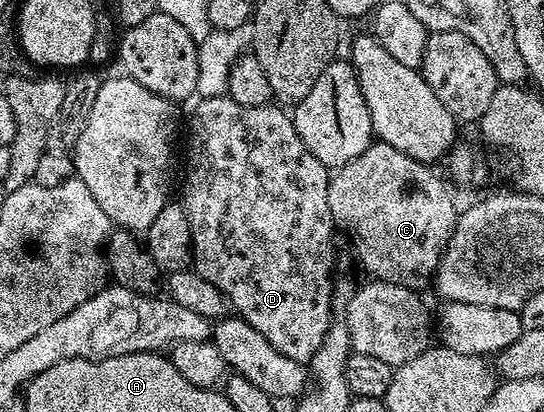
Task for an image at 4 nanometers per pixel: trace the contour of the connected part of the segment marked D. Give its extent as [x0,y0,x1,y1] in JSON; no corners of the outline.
[181,96,337,363]

